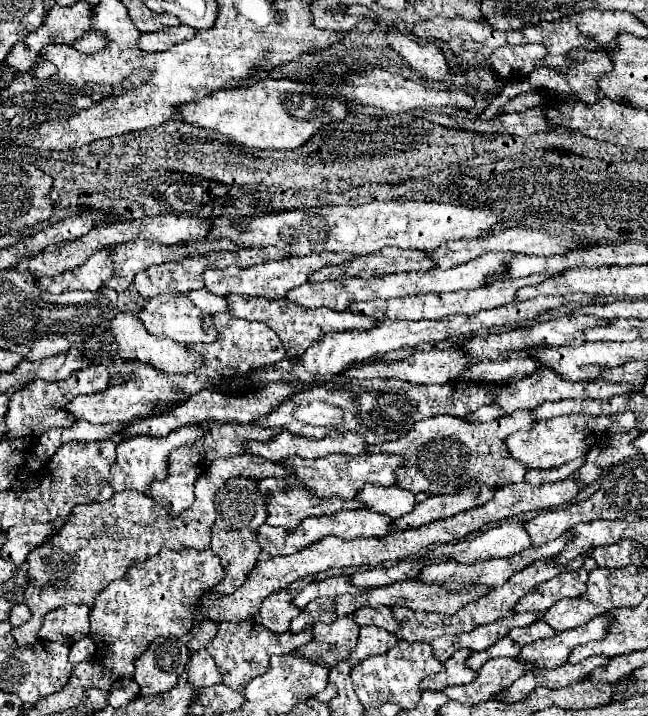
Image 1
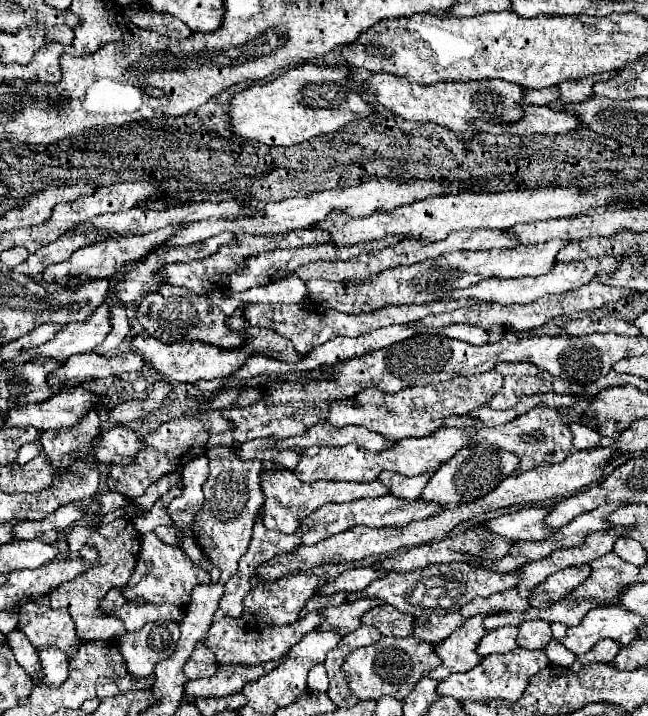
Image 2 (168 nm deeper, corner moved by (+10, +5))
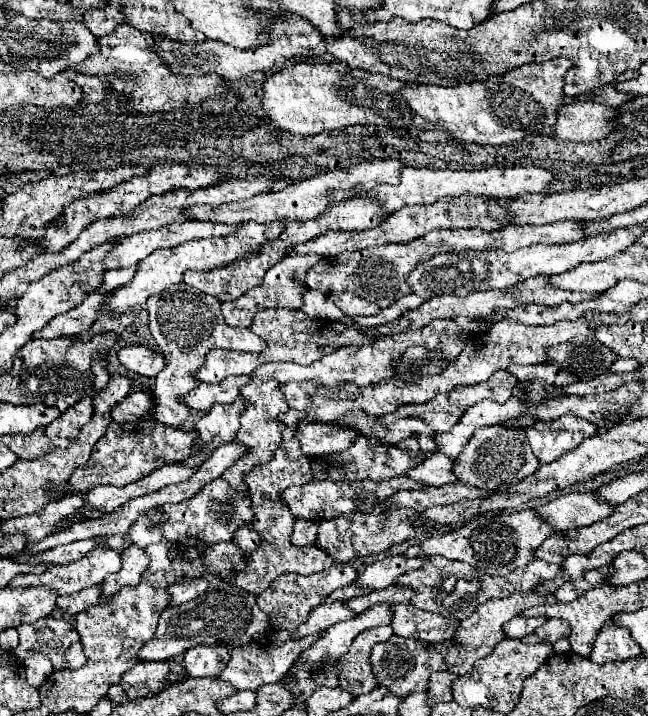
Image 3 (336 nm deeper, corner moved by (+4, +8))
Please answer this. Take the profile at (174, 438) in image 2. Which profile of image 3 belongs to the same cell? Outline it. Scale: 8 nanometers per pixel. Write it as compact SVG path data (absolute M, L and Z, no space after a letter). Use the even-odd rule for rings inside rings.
M239 397L231 405L215 405L207 415L203 415L195 431L199 431L199 443L197 445L197 455L191 457L187 463L193 467L195 463L203 463L205 457L211 455L211 451L223 443L231 443L239 431L239 417L247 409L247 401Z

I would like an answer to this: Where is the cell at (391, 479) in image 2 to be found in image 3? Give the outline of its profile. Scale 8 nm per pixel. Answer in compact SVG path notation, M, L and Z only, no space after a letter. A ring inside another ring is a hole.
M433 453L423 463L409 469L407 475L411 479L423 483L423 485L441 487L441 485L447 485L447 483L455 483L457 477L453 473L453 465L455 465L455 459L449 459L443 453Z

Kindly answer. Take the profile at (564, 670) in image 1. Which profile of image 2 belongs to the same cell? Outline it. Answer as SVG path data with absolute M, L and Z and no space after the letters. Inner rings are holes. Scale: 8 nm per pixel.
M601 640L597 642L589 652L577 656L577 664L579 666L587 666L587 664L593 664L593 662L603 662L603 664L609 664L613 662L617 650L621 648L619 642L613 642L613 640Z

